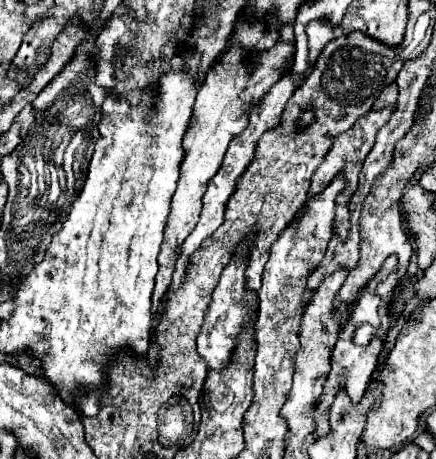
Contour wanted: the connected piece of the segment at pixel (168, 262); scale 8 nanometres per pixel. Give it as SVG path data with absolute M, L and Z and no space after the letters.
M285 28L285 32L281 32L281 44L277 44L277 48L271 48L269 52L265 52L265 56L261 56L261 68L257 68L253 76L245 76L245 64L241 64L241 52L229 52L229 56L225 56L225 64L221 64L217 72L209 72L209 76L205 76L205 84L197 92L197 100L193 108L193 124L189 124L189 132L185 132L185 140L183 140L185 156L181 162L181 176L177 182L177 190L171 200L171 214L165 226L165 240L159 252L159 274L153 290L151 310L157 310L161 294L171 284L173 262L177 260L181 252L181 244L189 236L189 230L193 230L199 220L201 196L211 176L217 174L223 156L227 152L229 140L237 136L237 132L243 132L247 124L249 108L257 104L257 100L261 100L261 96L281 78L281 72L285 72L285 64L291 64L293 56L295 56L293 28Z

